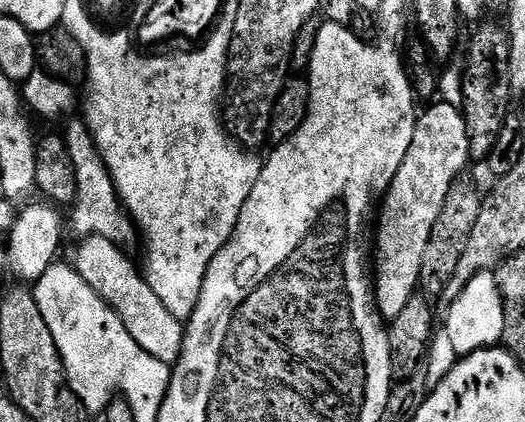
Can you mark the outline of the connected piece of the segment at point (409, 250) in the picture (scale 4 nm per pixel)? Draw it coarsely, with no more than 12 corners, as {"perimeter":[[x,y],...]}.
{"perimeter":[[431,103],[382,198],[373,296],[416,296],[450,187],[472,160],[463,110]]}

